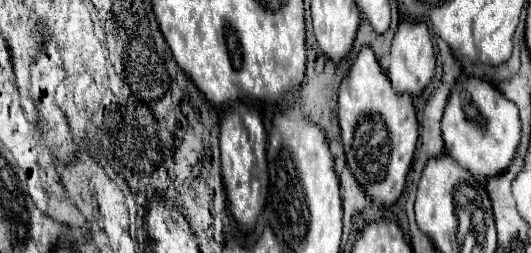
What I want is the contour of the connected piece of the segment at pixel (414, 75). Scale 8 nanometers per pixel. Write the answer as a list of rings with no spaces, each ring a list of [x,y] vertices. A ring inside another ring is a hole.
[[[402,20],[394,32],[392,50],[390,50],[388,78],[392,82],[392,88],[400,94],[406,92],[406,94],[418,96],[426,88],[426,84],[434,78],[434,70],[436,70],[436,58],[434,58],[434,46],[432,46],[428,24]]]

